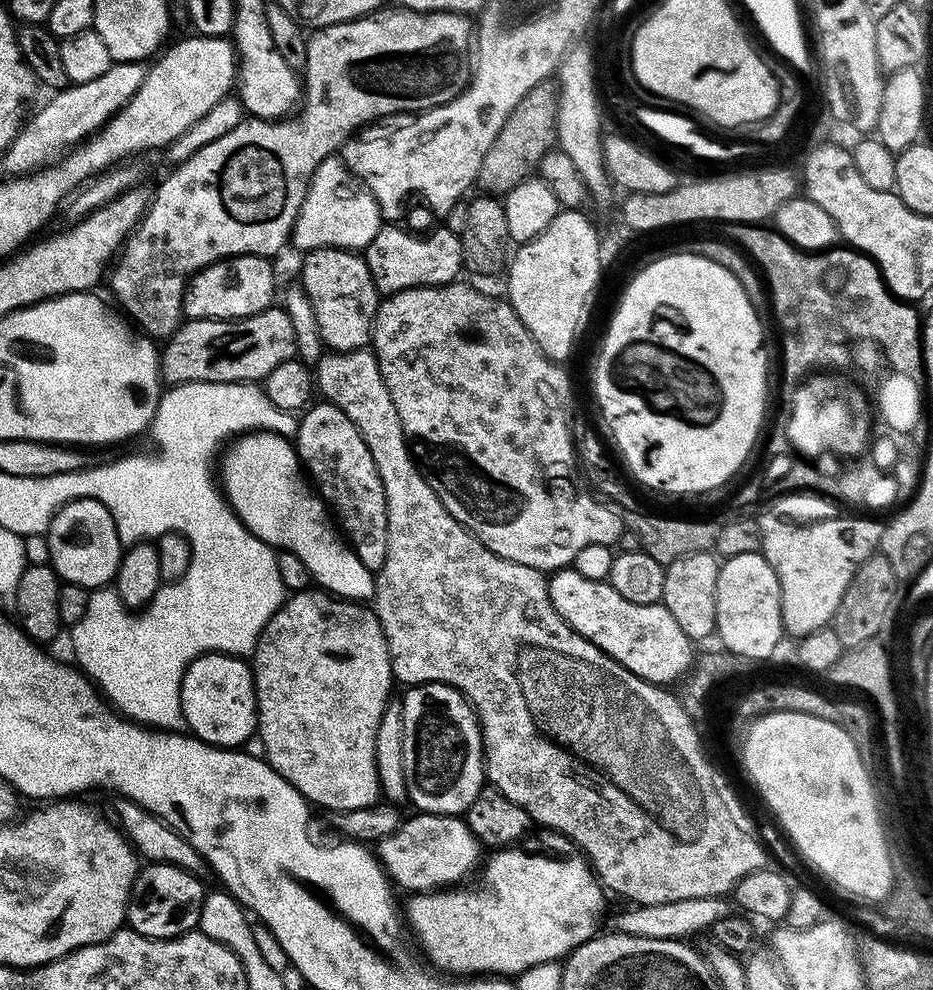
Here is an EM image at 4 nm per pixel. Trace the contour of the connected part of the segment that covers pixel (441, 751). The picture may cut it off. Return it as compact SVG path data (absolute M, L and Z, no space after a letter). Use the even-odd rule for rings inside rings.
M429 682L409 687L405 692L408 692L402 699L405 728L424 728L424 740L404 746L403 754L410 754L410 758L438 758L440 776L420 784L418 790L430 796L446 796L458 784L470 756L464 728L481 728L476 710L464 693L450 684Z

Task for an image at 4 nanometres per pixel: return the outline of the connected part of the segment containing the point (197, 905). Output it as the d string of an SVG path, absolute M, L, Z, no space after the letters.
M152 862L141 867L136 873L132 898L128 901L127 927L151 940L173 940L175 936L182 936L186 932L193 931L200 923L206 895L206 888L203 888L196 880L198 879L193 873L174 864Z

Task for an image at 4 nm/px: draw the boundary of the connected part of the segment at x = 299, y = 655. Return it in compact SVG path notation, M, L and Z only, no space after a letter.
M324 590L297 591L289 595L280 608L272 615L272 619L260 634L256 642L250 667L254 673L256 686L256 711L258 713L258 740L264 743L263 755L273 770L282 778L286 778L313 805L321 804L324 808L336 808L340 812L349 812L351 808L369 807L368 796L379 797L381 787L376 767L376 731L379 730L386 705L389 703L388 691L394 685L392 675L392 657L388 650L388 640L384 637L384 628L380 618L371 607L360 602L349 602L339 599Z

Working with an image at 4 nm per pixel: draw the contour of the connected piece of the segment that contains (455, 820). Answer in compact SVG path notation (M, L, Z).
M417 811L416 816L412 816L403 821L398 830L394 830L389 836L383 836L375 845L374 852L380 862L380 867L388 874L388 879L392 881L397 889L405 888L405 893L419 894L422 892L434 892L447 889L455 885L472 867L479 865L482 860L480 851L482 845L476 839L476 835L468 829L467 823L458 816L442 816L439 812Z

